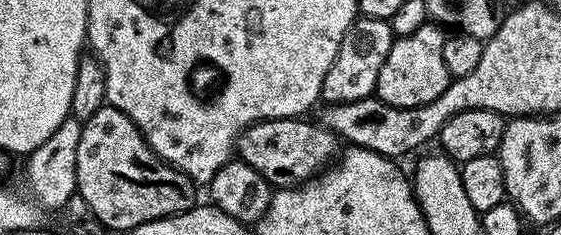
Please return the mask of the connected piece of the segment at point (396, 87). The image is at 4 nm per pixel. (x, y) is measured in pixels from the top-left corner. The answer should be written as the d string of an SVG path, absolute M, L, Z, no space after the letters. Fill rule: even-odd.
M432 22L424 23L412 34L397 36L382 66L382 74L378 74L375 95L379 100L399 108L422 106L426 102L434 102L434 98L438 98L438 94L442 94L450 83L446 61L442 58L445 39L445 29Z

